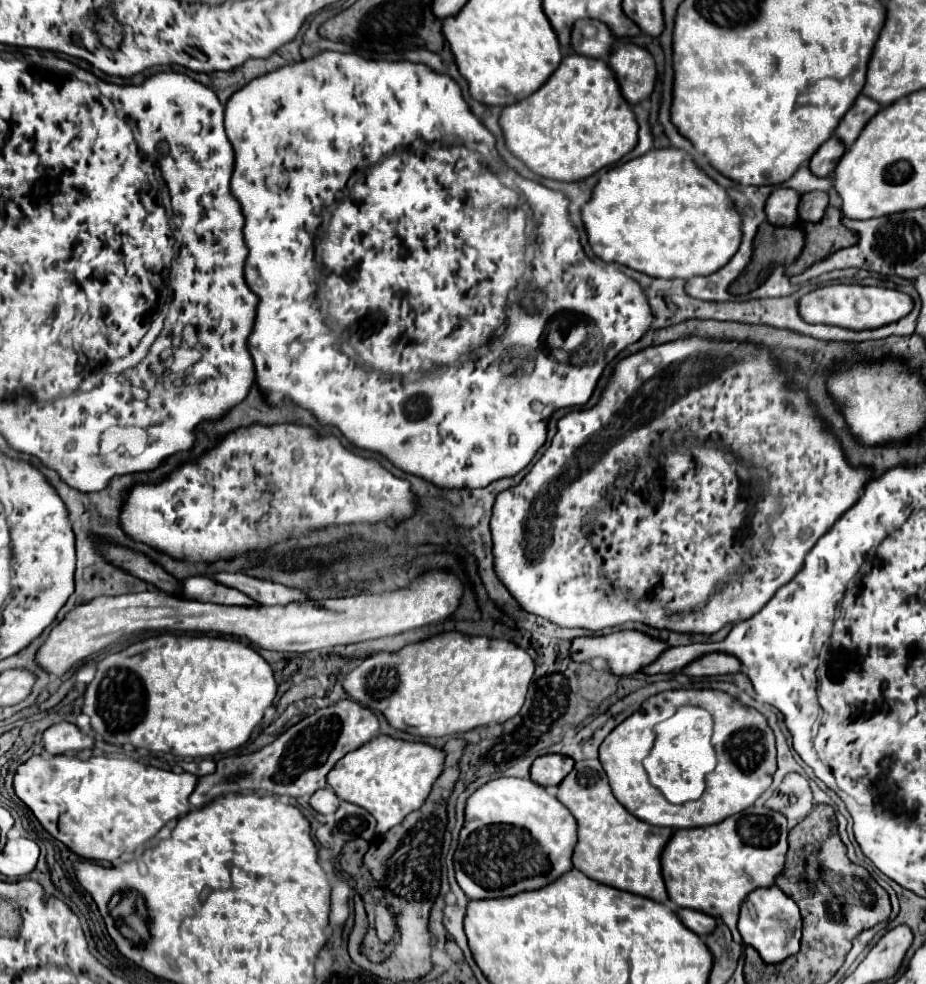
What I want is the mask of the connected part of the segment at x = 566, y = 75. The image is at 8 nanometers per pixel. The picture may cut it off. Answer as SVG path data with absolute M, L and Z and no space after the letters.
M569 54L561 60L559 68L549 76L549 80L531 96L505 106L499 116L499 126L505 138L507 150L519 158L531 172L563 182L575 182L589 178L603 166L621 160L637 144L637 122L631 106L623 100L619 84L603 58L587 58L579 54Z

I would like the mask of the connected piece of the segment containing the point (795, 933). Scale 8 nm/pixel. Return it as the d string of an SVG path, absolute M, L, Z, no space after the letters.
M777 886L757 888L747 896L747 900L741 906L737 928L743 936L743 942L753 946L767 964L781 962L781 958L787 958L799 952L801 914L799 914L797 904Z

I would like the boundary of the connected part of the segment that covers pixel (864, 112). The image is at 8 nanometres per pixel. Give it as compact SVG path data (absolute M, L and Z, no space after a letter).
M859 94L855 104L851 106L851 110L847 110L847 114L841 118L839 126L835 128L835 138L843 144L843 146L851 146L859 132L863 130L863 126L869 122L869 118L873 118L879 110L879 104L873 102L871 98Z

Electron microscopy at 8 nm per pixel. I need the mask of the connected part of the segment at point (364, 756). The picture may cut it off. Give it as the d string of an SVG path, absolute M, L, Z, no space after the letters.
M377 736L367 742L367 746L353 750L347 754L347 758L341 758L335 764L329 774L329 786L341 800L371 812L371 816L377 820L375 834L381 836L423 804L441 770L443 750L423 742L405 742L389 736Z

